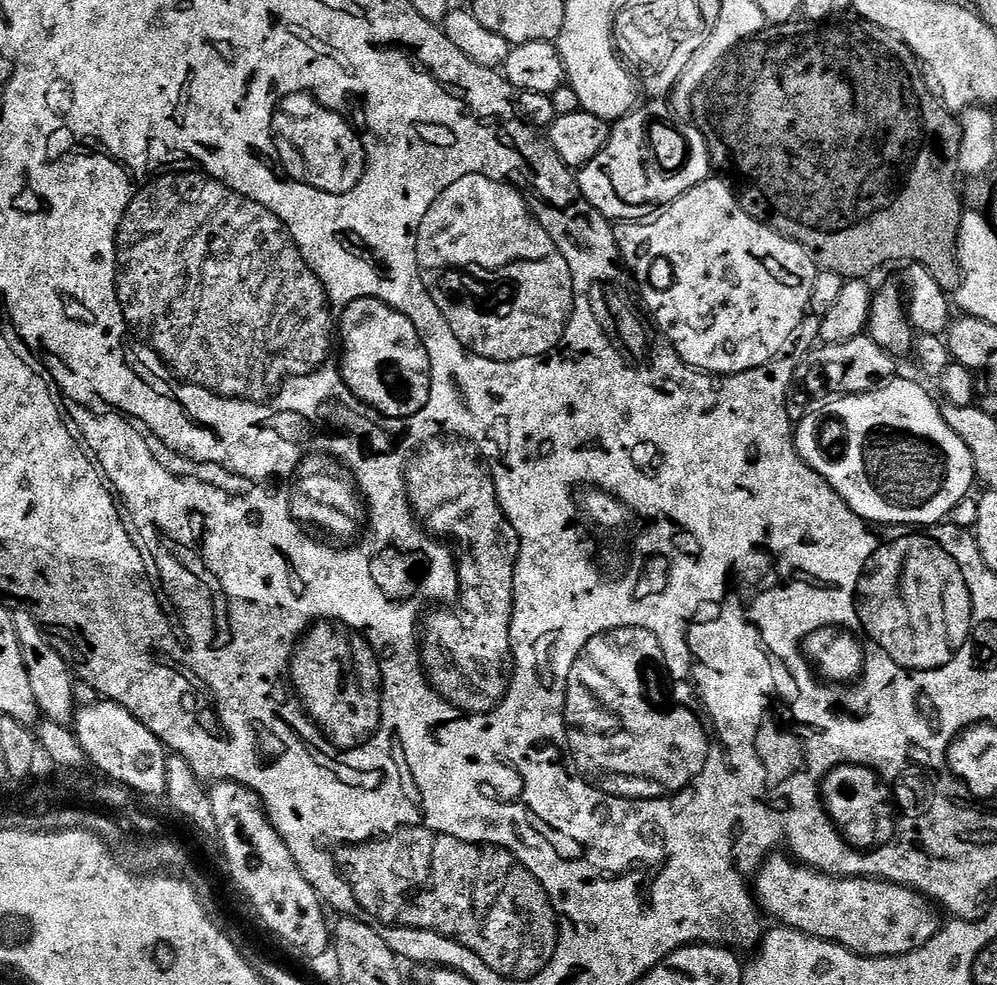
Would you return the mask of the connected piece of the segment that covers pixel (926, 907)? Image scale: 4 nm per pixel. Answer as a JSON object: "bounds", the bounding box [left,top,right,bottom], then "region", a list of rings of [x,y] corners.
{"bounds":[754,854,942,958],"region":[[[772,854],[772,857],[761,866],[760,873],[756,876],[754,896],[759,907],[763,911],[765,908],[776,919],[777,925],[793,928],[796,932],[805,932],[807,936],[816,936],[820,940],[829,940],[831,944],[840,944],[859,956],[873,958],[909,956],[911,952],[917,952],[919,948],[926,946],[926,942],[934,939],[942,927],[941,913],[934,907],[933,901],[902,888],[899,884],[885,882],[880,878],[835,880],[832,877],[835,875],[825,874],[812,866],[803,868],[802,865],[787,860],[792,859],[787,855],[776,855],[780,854]]]}

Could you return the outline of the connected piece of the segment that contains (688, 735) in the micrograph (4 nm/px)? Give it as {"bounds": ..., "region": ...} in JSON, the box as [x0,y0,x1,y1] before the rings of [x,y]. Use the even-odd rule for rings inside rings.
{"bounds":[564,628,710,790],"region":[[[615,628],[613,632],[603,632],[601,636],[590,638],[582,650],[580,657],[574,662],[570,670],[568,679],[568,693],[564,696],[564,725],[568,728],[568,750],[571,759],[581,777],[592,778],[588,776],[637,776],[640,780],[653,780],[656,784],[661,784],[664,788],[671,790],[683,790],[699,776],[700,771],[706,766],[710,749],[708,749],[708,736],[705,725],[701,717],[691,712],[688,708],[675,708],[668,701],[668,696],[664,693],[664,676],[662,665],[664,664],[664,645],[658,642],[658,638],[652,632],[647,632],[644,628]]]}

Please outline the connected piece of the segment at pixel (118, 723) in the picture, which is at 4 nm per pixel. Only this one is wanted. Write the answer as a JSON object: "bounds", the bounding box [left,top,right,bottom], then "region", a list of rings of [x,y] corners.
{"bounds":[72,700,168,795],"region":[[[100,700],[90,707],[79,707],[72,720],[72,730],[87,761],[106,777],[140,794],[163,795],[166,786],[168,752],[160,739],[122,705]]]}

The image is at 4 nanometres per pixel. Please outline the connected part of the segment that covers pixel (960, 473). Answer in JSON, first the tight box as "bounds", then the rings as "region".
{"bounds":[795,378,974,526],"region":[[[897,378],[891,384],[861,396],[829,399],[827,403],[823,405],[825,414],[833,416],[848,431],[844,457],[828,464],[827,454],[820,449],[820,427],[824,424],[820,410],[809,410],[806,418],[795,425],[796,450],[804,463],[817,472],[861,520],[872,526],[931,526],[947,521],[954,506],[958,506],[958,502],[962,502],[971,493],[968,491],[974,485],[972,451],[958,433],[950,430],[944,420],[941,405],[936,405],[928,397],[922,385]]]}

